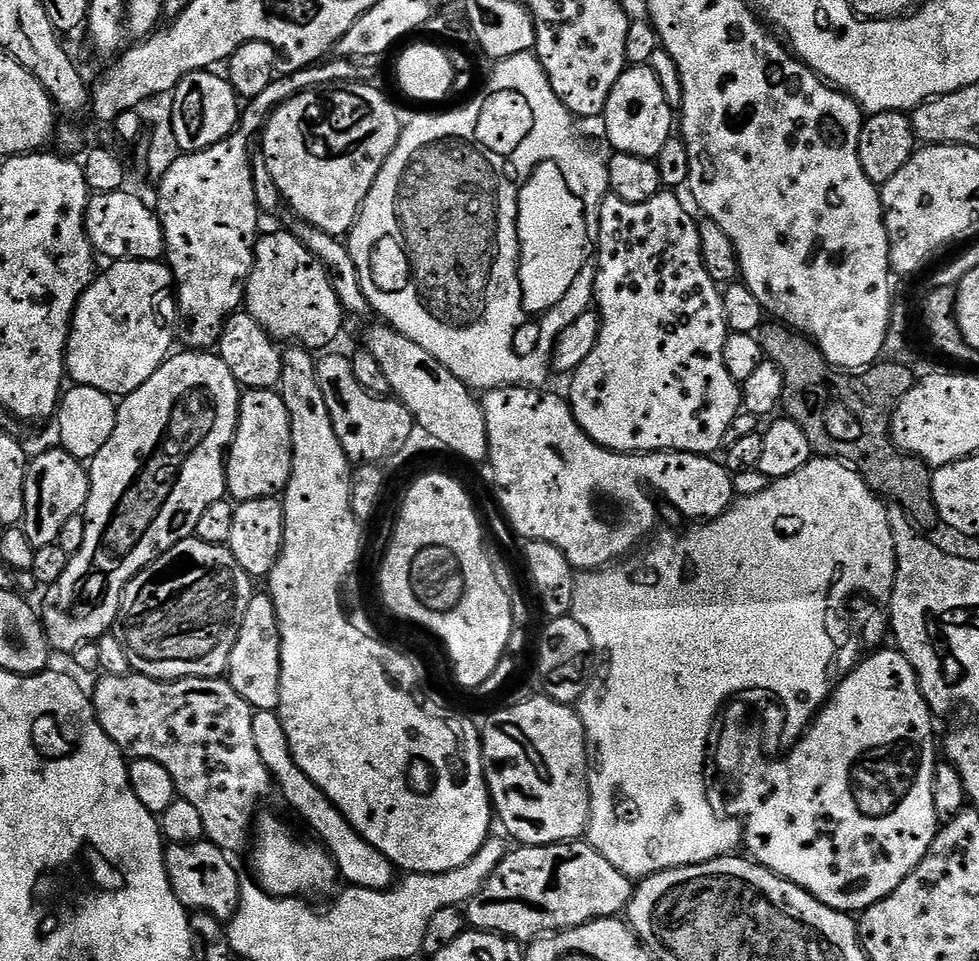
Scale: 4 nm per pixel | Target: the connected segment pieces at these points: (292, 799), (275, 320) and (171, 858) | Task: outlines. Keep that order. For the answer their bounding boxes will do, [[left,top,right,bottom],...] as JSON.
[[253,711,398,890],[246,231,346,350],[164,842,241,922]]

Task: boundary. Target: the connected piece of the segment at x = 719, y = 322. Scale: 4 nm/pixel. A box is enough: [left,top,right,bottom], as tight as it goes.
[566,190,742,456]

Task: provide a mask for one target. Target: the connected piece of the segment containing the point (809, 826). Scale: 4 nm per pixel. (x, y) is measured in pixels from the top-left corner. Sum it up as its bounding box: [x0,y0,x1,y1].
[714,650,938,914]

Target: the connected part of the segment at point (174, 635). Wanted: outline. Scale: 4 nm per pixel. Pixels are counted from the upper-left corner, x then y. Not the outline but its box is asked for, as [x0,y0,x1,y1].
[114,538,254,680]

